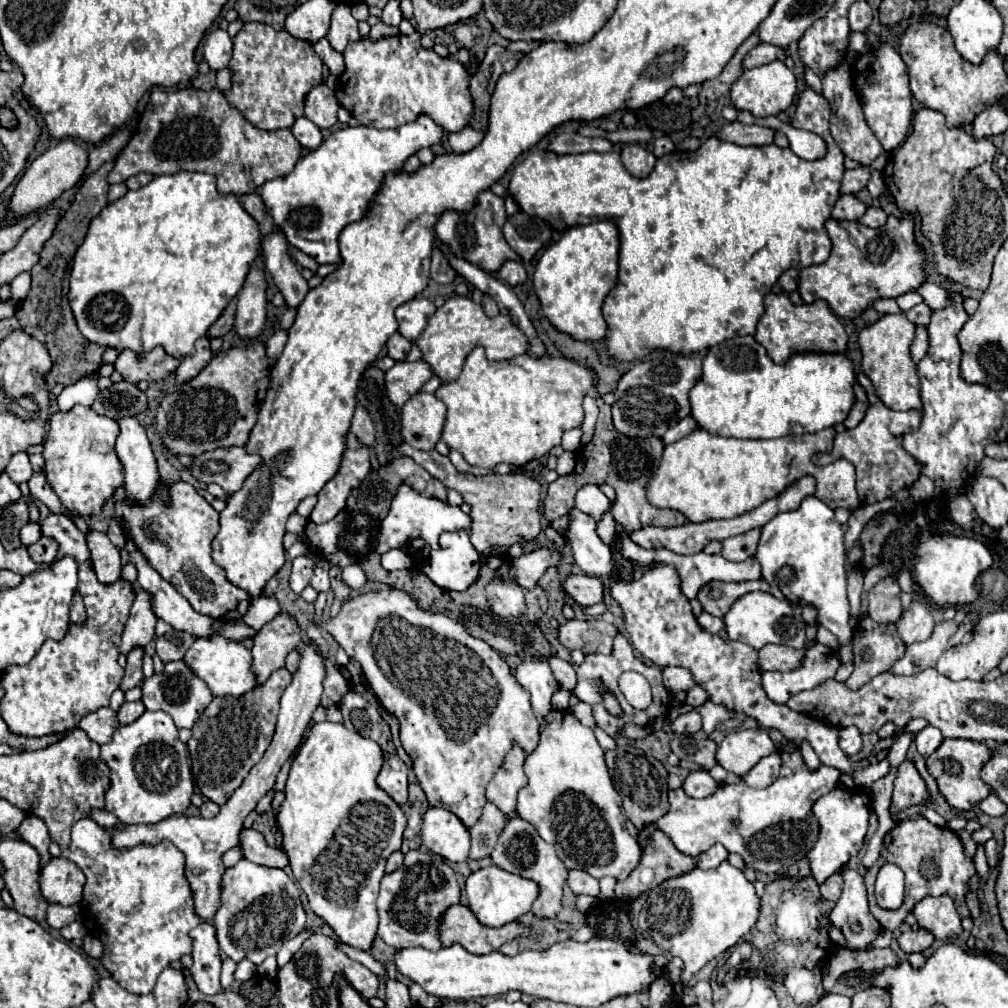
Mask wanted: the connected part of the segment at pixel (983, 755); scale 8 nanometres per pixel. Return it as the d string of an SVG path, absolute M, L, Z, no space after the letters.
M944 740L934 754L926 758L928 772L936 778L940 794L946 798L946 802L956 810L970 810L978 802L982 802L990 788L980 780L980 768L990 760L990 750L974 740Z

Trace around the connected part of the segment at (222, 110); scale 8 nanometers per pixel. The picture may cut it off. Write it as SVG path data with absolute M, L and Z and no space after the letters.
M218 88L208 92L206 90L172 90L172 92L154 90L134 136L130 138L128 146L118 154L116 164L108 174L108 182L110 184L126 182L130 176L140 172L160 176L160 174L174 174L180 170L190 170L190 172L198 170L216 176L218 192L222 196L232 192L236 196L244 196L246 192L256 192L264 182L272 178L286 176L296 166L300 156L302 156L302 146L298 144L290 128L282 128L282 130L256 128L242 116L242 112L238 112L238 108L230 106L224 90Z

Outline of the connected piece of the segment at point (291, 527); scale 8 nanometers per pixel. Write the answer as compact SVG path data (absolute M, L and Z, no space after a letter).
M294 512L294 514L288 518L288 522L286 522L286 530L288 530L288 532L298 534L298 532L302 532L302 530L304 530L306 522L308 522L308 518L304 518L304 516L300 516L300 514L296 514L296 512Z

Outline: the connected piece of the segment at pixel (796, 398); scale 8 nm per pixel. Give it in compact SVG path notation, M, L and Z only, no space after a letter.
M736 336L708 350L702 360L702 378L690 390L690 416L698 420L698 428L726 438L780 438L844 422L854 404L854 366L846 354L794 354L786 364L774 364L762 344L754 336Z

